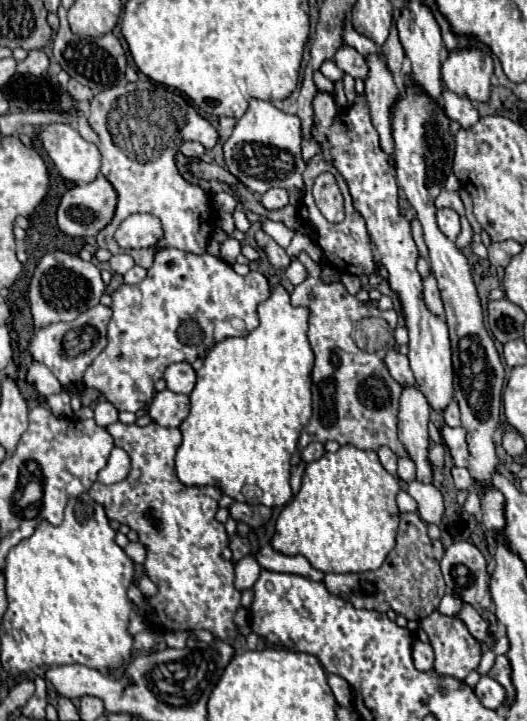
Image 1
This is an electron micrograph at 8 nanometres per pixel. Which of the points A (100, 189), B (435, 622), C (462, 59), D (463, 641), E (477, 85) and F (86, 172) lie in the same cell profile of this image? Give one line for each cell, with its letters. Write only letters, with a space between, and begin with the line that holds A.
A
B D
C E
F

